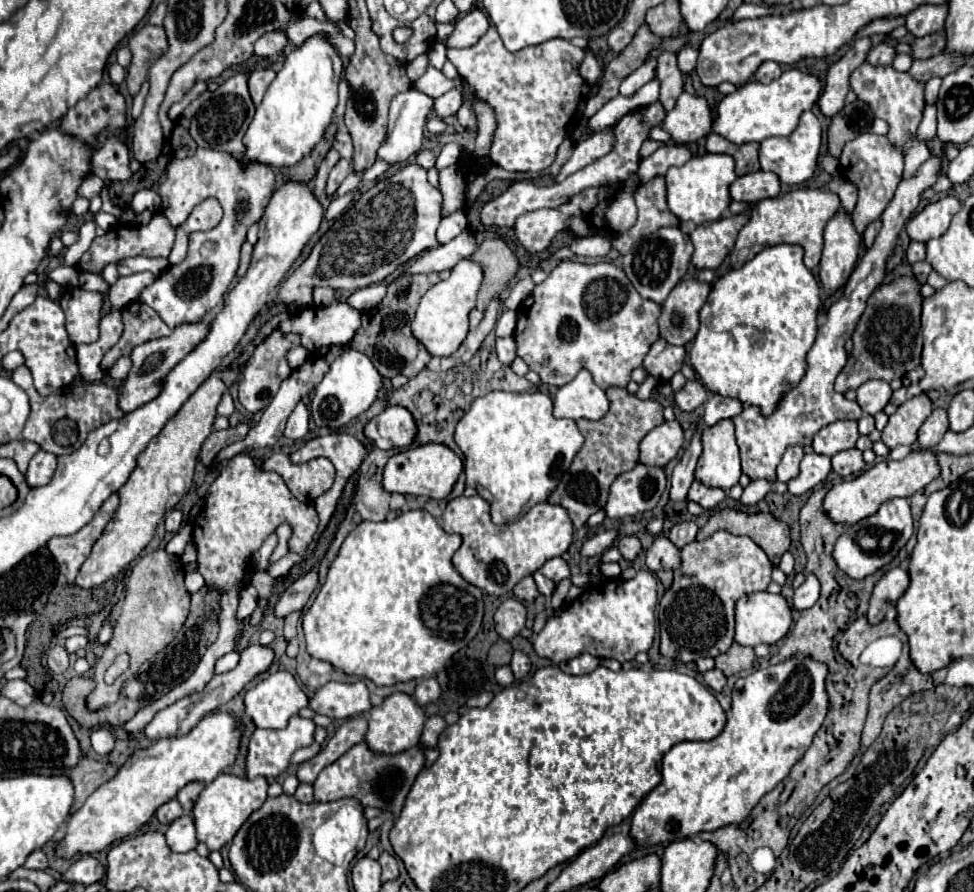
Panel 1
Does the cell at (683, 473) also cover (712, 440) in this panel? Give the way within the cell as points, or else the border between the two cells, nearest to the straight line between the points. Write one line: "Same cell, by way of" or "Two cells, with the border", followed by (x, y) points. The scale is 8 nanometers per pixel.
Two cells, with the border (695, 480), (695, 469), (699, 457), (702, 453), (701, 428)

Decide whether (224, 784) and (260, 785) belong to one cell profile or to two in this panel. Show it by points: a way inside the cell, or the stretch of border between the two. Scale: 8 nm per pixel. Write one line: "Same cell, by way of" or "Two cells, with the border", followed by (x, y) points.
Same cell, by way of (241, 792)

